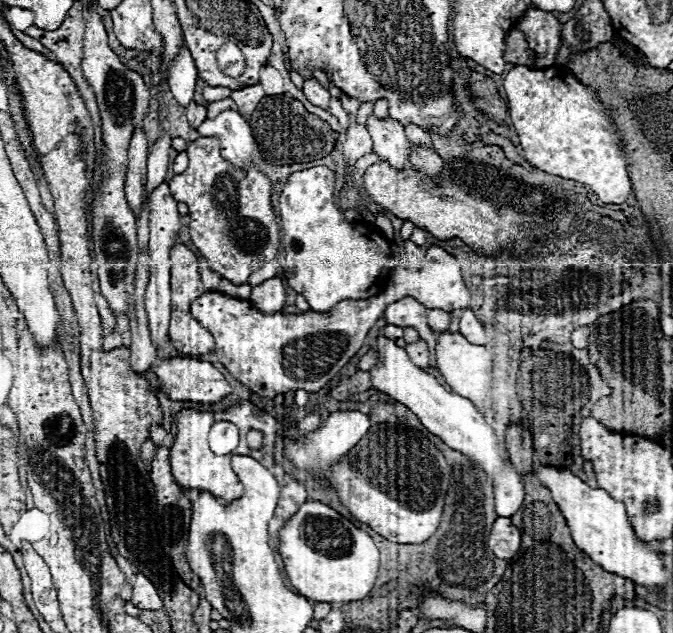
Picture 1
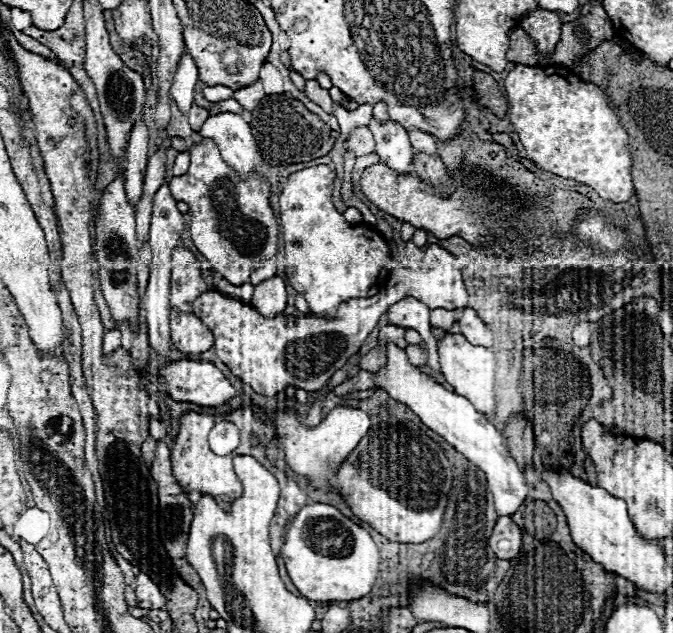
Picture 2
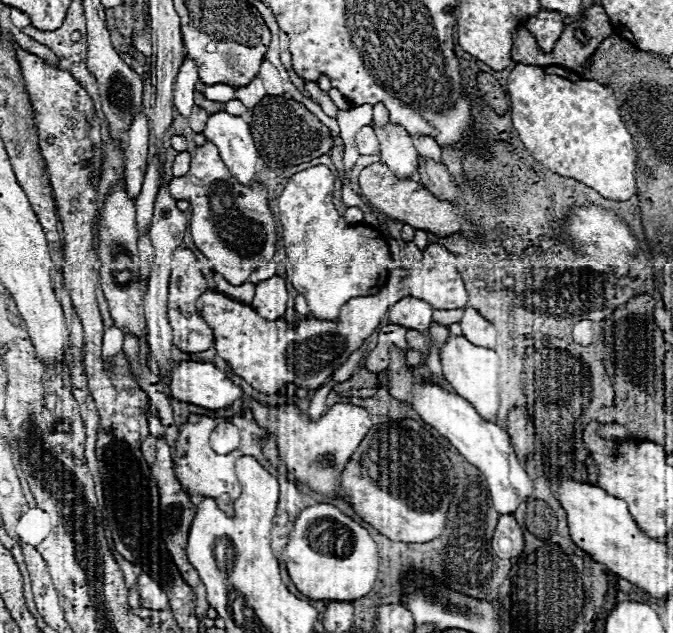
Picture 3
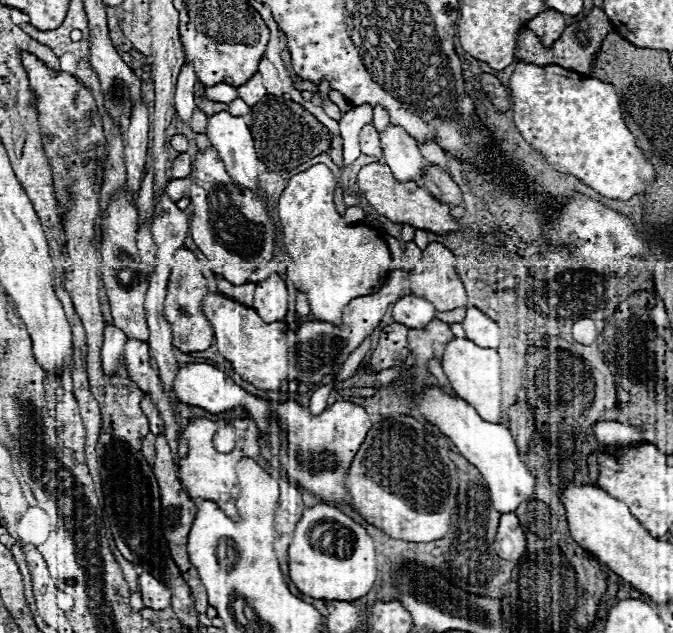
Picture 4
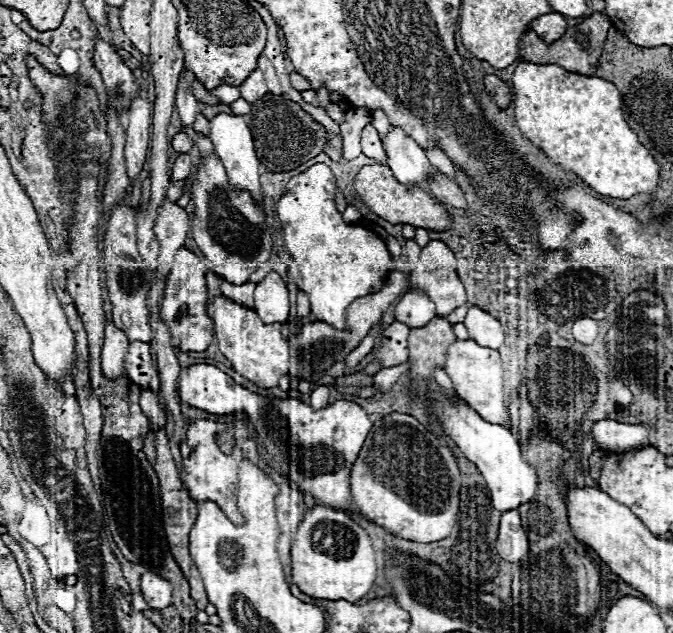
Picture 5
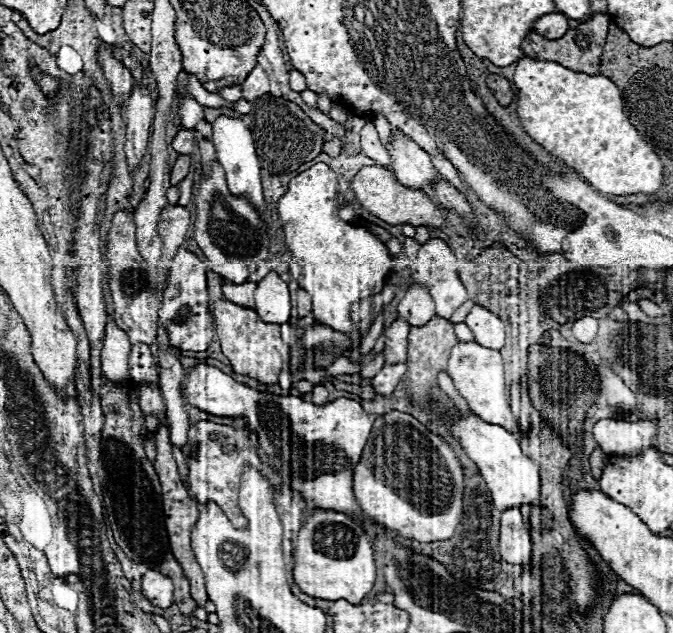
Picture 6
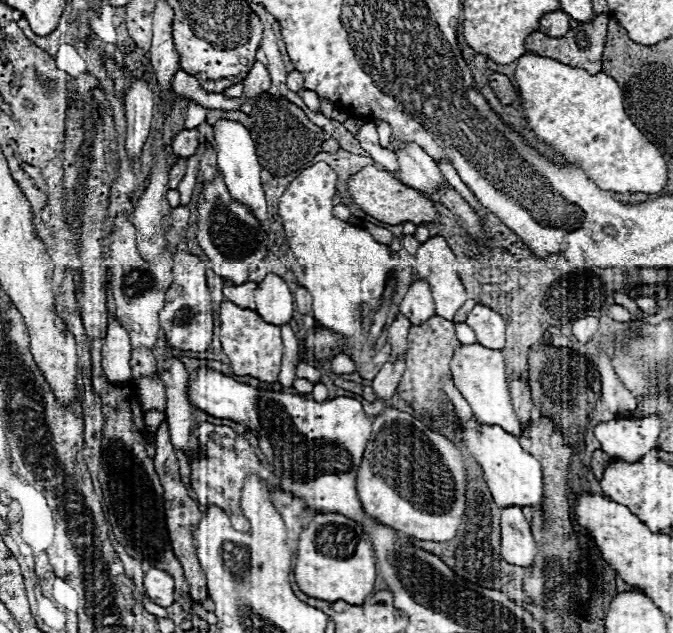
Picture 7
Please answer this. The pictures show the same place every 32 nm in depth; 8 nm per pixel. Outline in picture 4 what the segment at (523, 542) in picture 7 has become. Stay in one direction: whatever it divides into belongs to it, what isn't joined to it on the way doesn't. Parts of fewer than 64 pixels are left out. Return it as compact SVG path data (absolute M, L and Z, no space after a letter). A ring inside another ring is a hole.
M516 512L502 514L498 534L494 540L496 554L504 560L518 562L520 556L524 556L524 548L526 548L526 534L518 522Z

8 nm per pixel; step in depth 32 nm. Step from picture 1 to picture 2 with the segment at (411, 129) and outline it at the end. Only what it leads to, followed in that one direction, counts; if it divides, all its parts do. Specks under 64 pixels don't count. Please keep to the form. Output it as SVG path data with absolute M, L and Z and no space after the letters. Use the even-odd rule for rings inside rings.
M414 130L414 132L408 132L408 136L410 136L412 146L414 146L418 152L428 152L430 156L438 156L436 142L434 142L434 138L432 138L430 134L424 134L424 132Z

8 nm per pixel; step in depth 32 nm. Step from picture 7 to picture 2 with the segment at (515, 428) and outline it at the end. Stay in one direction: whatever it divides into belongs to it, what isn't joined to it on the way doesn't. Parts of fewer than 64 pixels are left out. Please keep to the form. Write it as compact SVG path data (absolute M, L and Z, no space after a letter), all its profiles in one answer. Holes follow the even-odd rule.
M446 334L446 338L438 344L440 354L440 366L446 382L454 388L456 394L470 400L478 412L482 414L494 414L496 410L496 356L492 350L484 346L470 344L462 334Z

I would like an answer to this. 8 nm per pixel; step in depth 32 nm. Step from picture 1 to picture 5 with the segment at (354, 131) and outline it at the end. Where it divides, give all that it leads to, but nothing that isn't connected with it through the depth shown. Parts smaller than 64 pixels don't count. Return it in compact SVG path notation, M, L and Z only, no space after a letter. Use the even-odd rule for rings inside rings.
M372 124L366 125L362 130L362 154L366 154L368 158L374 158L380 164L388 162L384 146L382 146L378 132Z

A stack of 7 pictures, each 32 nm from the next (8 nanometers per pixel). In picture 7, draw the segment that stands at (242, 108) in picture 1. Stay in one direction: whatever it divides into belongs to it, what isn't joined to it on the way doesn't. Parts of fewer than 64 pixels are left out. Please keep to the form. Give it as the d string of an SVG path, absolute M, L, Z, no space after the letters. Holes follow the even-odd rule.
M260 60L254 62L254 66L250 68L248 76L244 78L244 96L248 98L256 98L258 94L266 92L270 88L270 76L268 70L264 68L264 64Z

